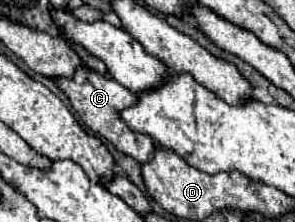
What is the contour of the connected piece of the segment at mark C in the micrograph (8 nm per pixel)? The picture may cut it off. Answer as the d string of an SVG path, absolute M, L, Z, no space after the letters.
M78 66L72 78L52 78L52 80L56 82L56 86L58 86L62 92L66 92L66 96L70 98L70 104L72 104L72 108L76 110L76 114L80 116L80 120L82 120L94 134L106 138L108 142L114 144L116 150L120 150L120 152L132 156L132 158L138 160L138 162L150 160L150 156L152 156L152 152L154 152L154 148L156 148L154 142L152 142L148 136L142 136L142 134L132 132L132 130L118 118L118 112L120 112L122 108L136 104L136 96L134 96L128 88L120 86L114 78L102 76L102 74L98 74L98 72L94 72L94 70L86 68L86 66Z

